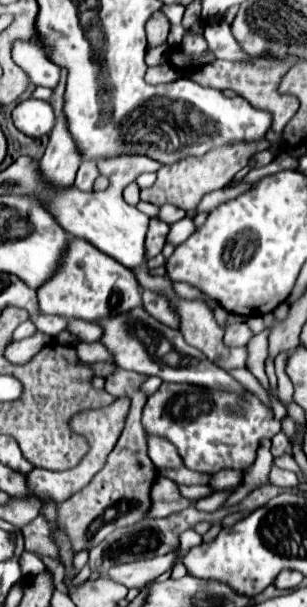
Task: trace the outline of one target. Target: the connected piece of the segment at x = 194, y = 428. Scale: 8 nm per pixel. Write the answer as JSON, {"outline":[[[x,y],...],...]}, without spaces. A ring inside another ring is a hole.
{"outline":[[[163,382],[161,388],[147,398],[143,408],[143,428],[175,444],[185,468],[215,474],[223,468],[247,470],[255,458],[261,440],[273,438],[281,428],[271,408],[267,408],[253,392],[227,392],[193,384]]]}

